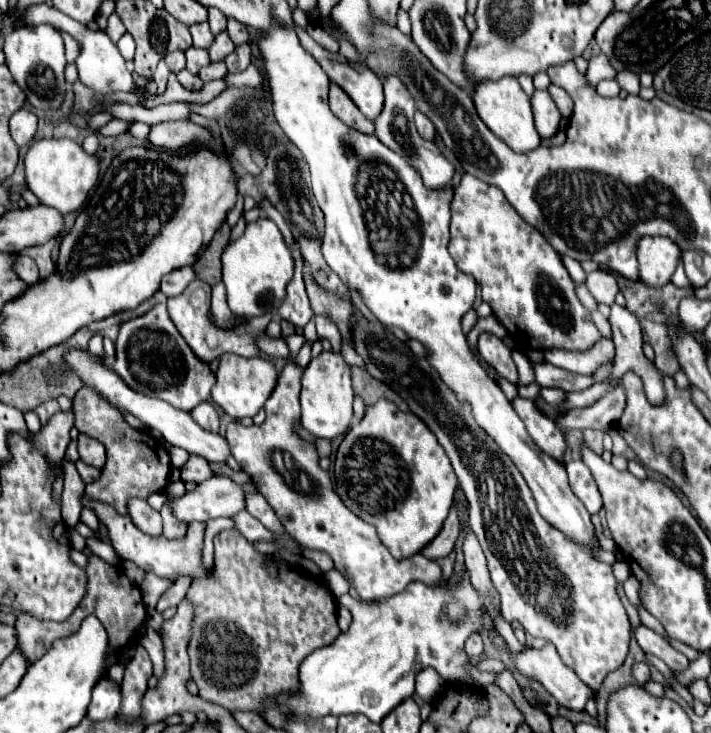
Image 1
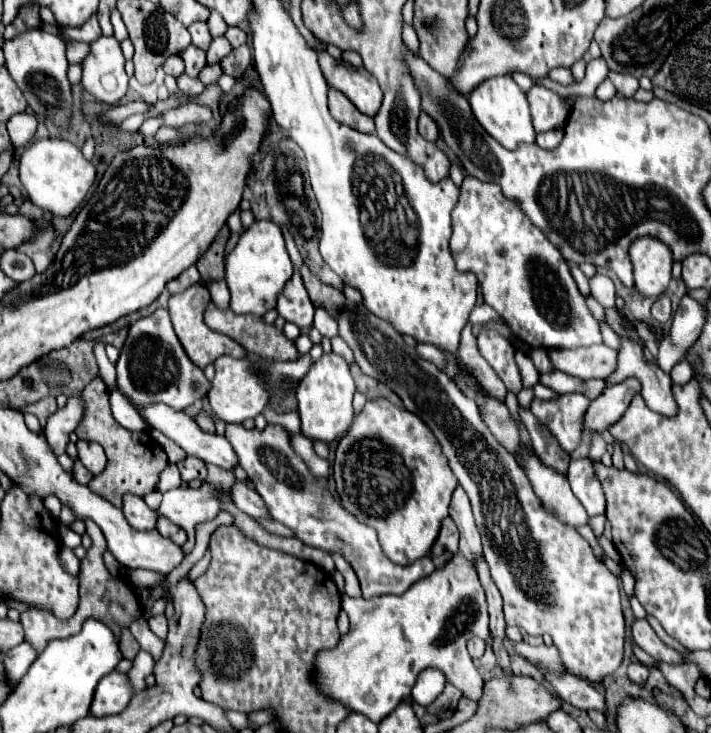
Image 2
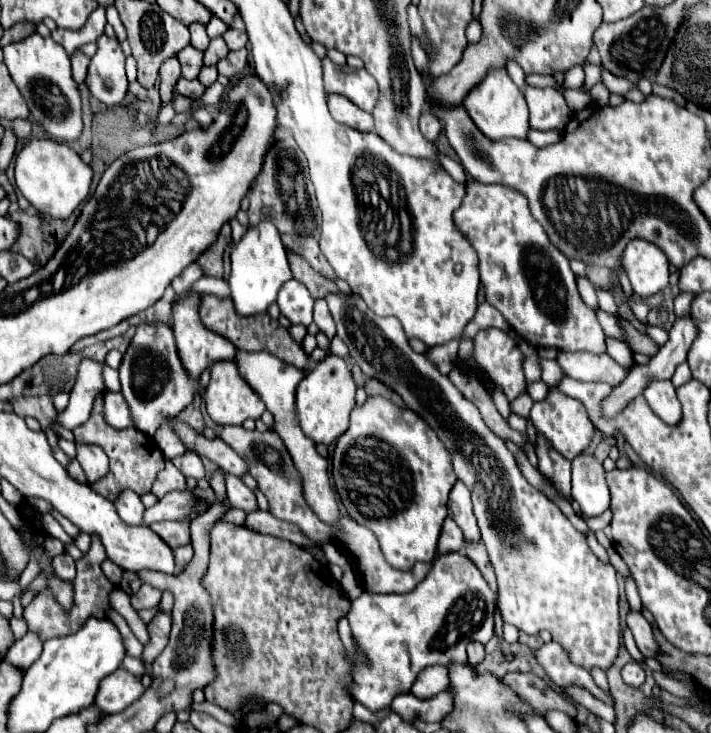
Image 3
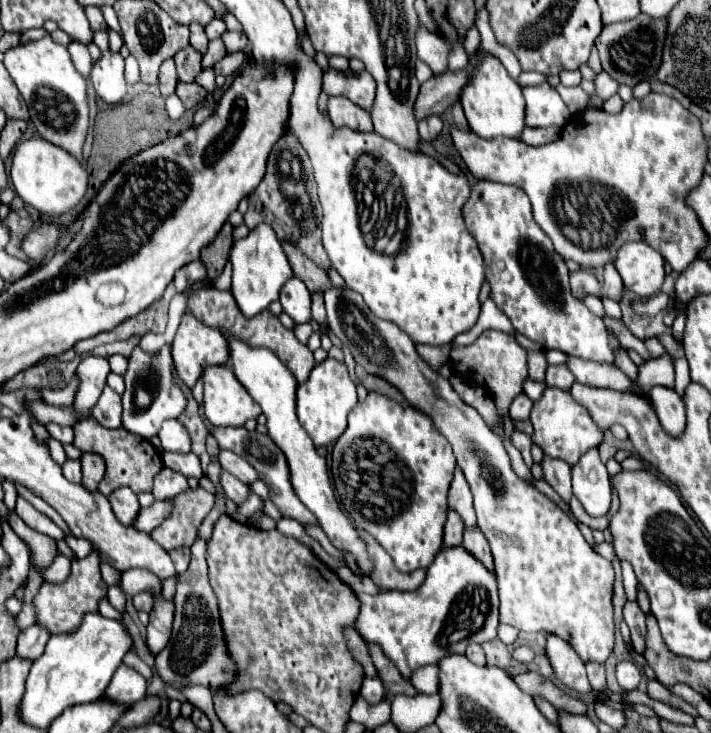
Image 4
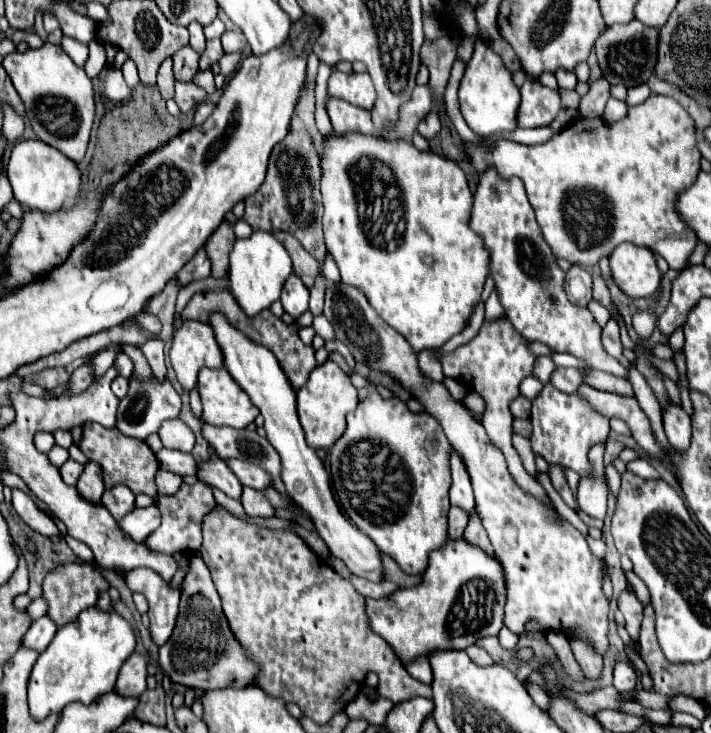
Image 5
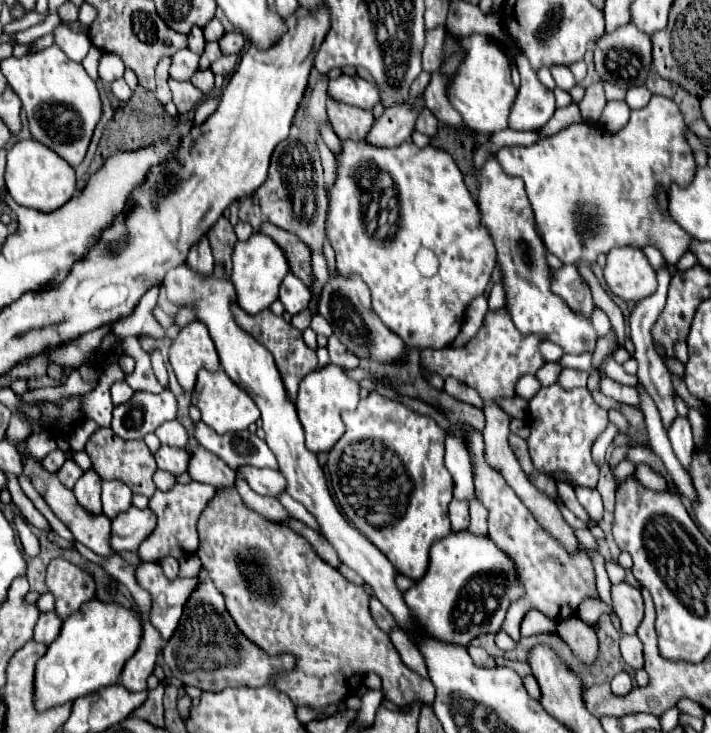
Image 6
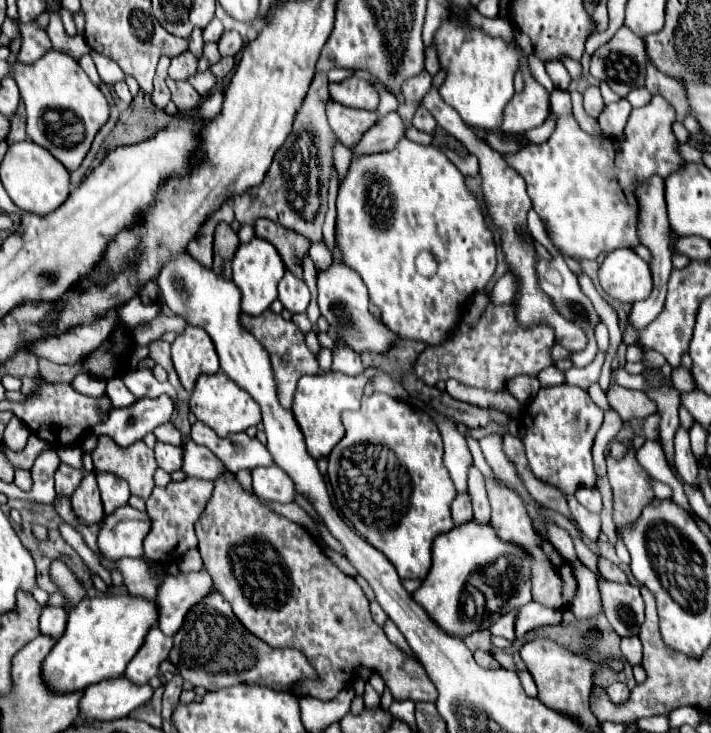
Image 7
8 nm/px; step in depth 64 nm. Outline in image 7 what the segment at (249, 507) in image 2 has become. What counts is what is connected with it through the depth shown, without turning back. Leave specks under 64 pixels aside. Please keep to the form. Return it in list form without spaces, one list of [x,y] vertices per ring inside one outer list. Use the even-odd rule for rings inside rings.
[[[194,442],[184,444],[184,466],[182,466],[182,470],[186,472],[186,476],[210,480],[210,482],[214,482],[224,472],[228,472],[224,468],[224,464],[220,464],[220,460],[216,460],[216,456],[212,456],[212,452],[208,448],[198,446]]]

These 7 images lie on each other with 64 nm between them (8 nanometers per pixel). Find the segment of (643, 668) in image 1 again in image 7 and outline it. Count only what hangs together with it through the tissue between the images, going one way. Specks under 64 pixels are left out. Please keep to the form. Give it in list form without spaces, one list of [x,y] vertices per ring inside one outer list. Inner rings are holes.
[[[616,680],[614,684],[608,686],[608,696],[610,696],[612,702],[624,702],[624,700],[628,700],[628,694],[630,694],[630,690],[624,682]]]

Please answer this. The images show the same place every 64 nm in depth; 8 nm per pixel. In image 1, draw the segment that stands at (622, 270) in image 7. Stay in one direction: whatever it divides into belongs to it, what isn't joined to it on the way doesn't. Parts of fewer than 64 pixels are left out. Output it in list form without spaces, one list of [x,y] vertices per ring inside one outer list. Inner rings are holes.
[[[642,236],[636,248],[640,264],[640,280],[650,288],[662,288],[670,282],[682,250],[668,238]]]

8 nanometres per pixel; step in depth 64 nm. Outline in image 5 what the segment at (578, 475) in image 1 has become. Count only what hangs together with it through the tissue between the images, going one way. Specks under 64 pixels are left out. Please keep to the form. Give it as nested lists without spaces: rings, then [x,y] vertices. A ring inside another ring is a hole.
[[[596,444],[588,452],[588,462],[592,464],[592,476],[582,476],[578,482],[578,504],[580,508],[592,516],[604,520],[606,504],[608,504],[608,484],[604,480],[604,446]]]

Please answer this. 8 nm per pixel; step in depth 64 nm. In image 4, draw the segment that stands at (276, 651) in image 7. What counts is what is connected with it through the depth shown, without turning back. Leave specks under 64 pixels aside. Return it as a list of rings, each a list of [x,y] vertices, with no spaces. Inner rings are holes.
[[[211,434],[206,439],[206,448],[211,457],[206,472],[210,482],[216,486],[216,502],[214,508],[208,512],[208,516],[202,520],[196,536],[196,544],[192,544],[192,560],[190,566],[184,574],[176,578],[176,596],[174,596],[174,628],[172,628],[172,638],[168,646],[156,656],[156,674],[162,678],[164,684],[172,686],[174,690],[182,690],[194,684],[202,684],[208,688],[228,684],[234,678],[236,666],[234,660],[228,656],[226,646],[224,646],[224,636],[222,636],[222,626],[220,626],[220,616],[218,616],[218,604],[216,596],[208,584],[208,566],[206,566],[206,542],[210,540],[212,528],[220,516],[226,514],[226,494],[220,488],[221,466],[218,463],[217,454],[219,447],[217,441]]]

